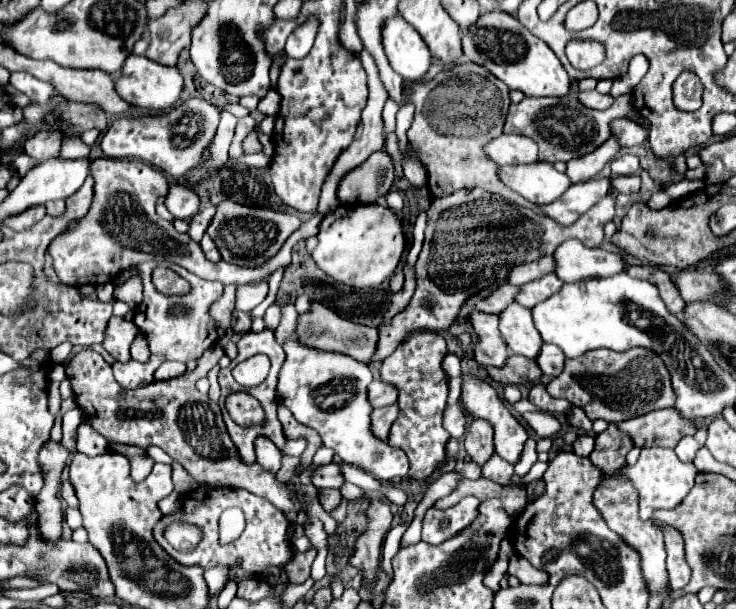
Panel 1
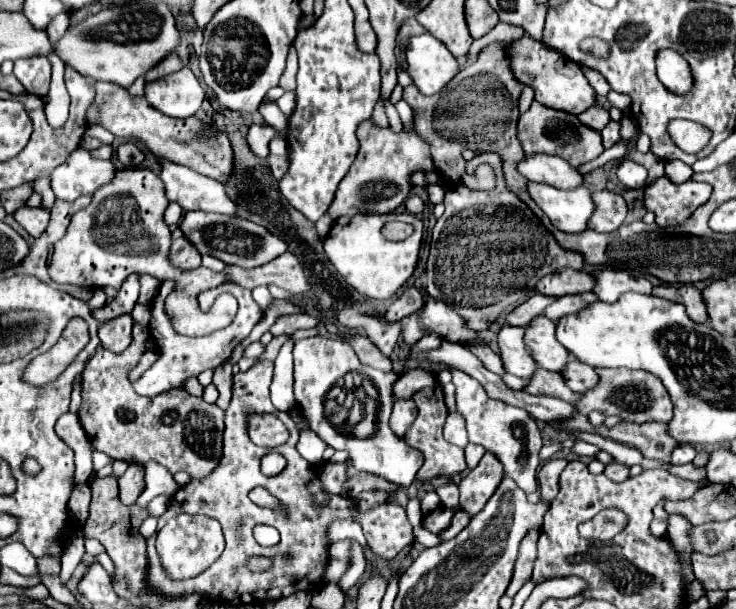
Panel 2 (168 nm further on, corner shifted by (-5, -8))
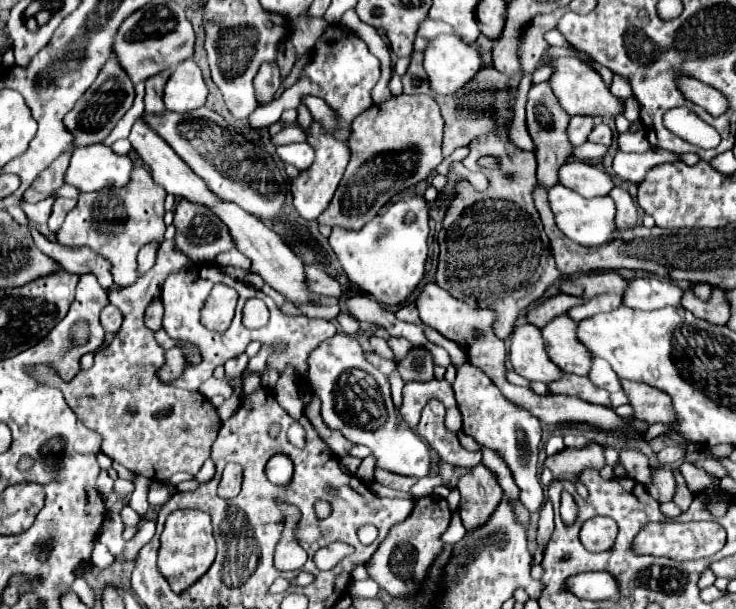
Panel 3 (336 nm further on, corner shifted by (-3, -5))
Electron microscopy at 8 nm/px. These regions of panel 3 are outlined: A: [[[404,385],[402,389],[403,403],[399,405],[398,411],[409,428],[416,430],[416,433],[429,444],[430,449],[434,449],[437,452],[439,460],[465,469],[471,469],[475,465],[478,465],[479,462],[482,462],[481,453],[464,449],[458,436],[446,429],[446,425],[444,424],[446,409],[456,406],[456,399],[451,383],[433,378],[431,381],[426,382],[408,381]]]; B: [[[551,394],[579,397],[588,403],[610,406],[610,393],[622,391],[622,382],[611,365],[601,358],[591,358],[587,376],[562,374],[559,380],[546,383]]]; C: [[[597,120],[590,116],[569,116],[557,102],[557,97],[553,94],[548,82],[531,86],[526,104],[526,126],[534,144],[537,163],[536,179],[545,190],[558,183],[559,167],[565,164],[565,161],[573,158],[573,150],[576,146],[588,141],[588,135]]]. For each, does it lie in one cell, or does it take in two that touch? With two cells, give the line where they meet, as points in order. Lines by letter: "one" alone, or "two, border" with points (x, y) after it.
A: two, border (446, 408), (439, 401), (430, 400), (421, 409), (416, 429)
B: two, border (586, 376), (593, 384), (604, 388), (609, 393)
C: two, border (571, 116), (567, 126), (567, 135), (568, 140), (575, 146)

